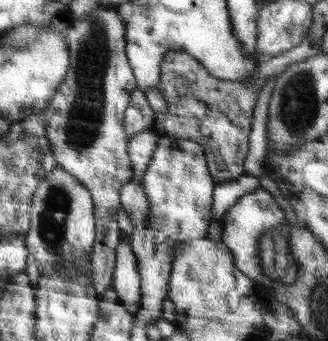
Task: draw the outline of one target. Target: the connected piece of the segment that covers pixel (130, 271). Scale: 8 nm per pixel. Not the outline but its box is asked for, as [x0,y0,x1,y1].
[112,237,141,314]

